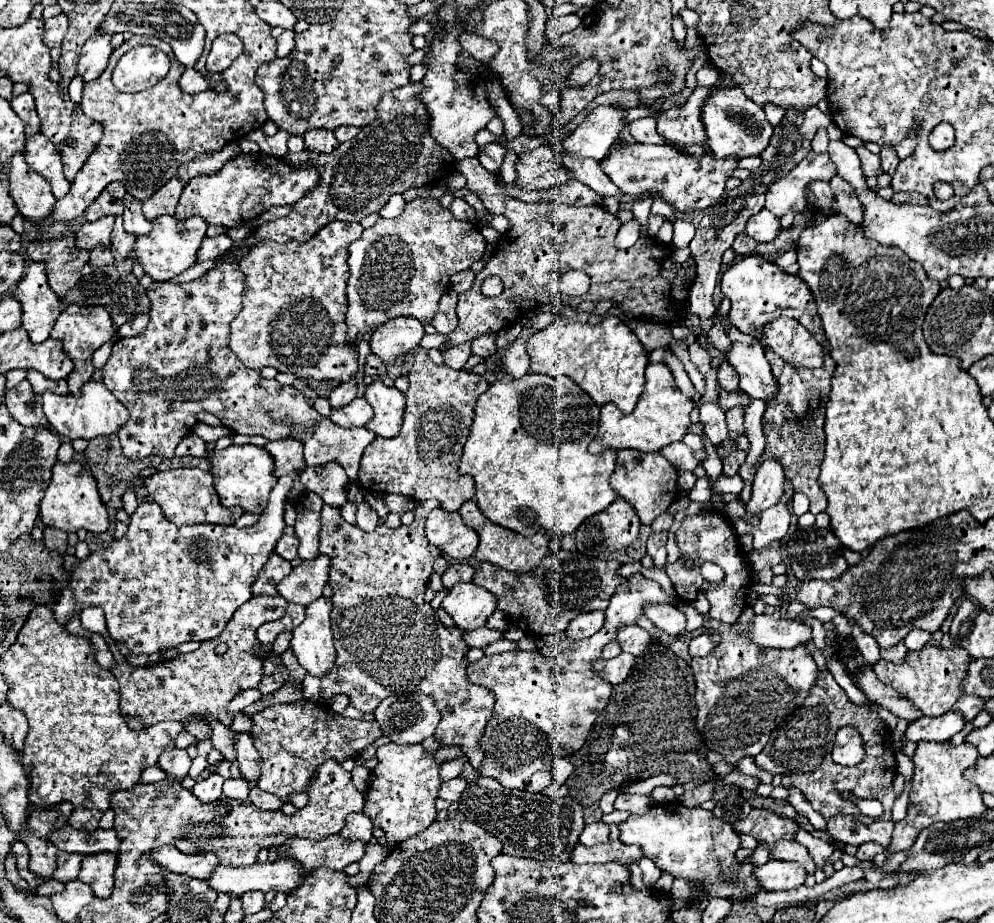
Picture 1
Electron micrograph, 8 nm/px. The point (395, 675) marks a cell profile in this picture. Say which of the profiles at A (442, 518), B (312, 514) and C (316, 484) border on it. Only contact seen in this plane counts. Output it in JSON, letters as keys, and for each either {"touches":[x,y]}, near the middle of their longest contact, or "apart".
{"A":{"touches":[425,532]},"B":{"touches":[318,530]},"C":{"touches":[332,506]}}

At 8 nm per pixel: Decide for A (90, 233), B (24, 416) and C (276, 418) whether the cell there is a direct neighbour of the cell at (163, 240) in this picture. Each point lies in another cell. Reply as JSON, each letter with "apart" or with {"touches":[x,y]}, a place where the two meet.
{"A":"apart","B":"apart","C":{"touches":[162,281]}}

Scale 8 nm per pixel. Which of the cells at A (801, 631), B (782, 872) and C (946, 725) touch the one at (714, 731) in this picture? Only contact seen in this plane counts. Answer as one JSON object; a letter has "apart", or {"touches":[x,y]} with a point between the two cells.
{"A":{"touches":[764,645]},"B":"apart","C":"apart"}

